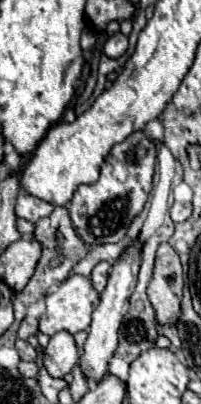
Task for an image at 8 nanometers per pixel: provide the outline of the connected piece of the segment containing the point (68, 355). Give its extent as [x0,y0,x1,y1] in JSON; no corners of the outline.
[44,332,78,378]

